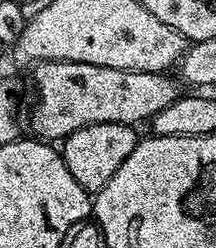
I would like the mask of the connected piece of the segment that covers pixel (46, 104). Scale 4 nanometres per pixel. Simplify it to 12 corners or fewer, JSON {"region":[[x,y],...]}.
{"region":[[46,60],[32,128],[60,142],[82,126],[140,126],[182,95],[179,79]]}

